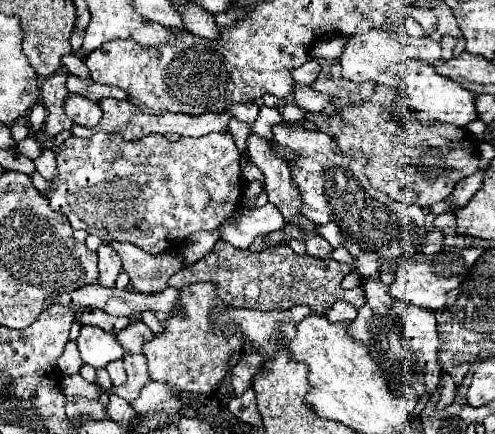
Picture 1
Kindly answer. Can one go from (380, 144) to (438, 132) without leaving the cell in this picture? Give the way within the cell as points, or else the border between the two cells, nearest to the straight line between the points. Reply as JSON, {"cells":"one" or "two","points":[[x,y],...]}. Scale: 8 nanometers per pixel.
{"cells":"one","points":[[409,141]]}

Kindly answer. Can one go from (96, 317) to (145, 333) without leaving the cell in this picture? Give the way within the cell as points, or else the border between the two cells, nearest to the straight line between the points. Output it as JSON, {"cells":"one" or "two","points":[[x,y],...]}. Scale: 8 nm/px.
{"cells":"two","points":[[116,335],[117,333],[119,333],[119,331],[126,329],[133,322],[133,319]]}

